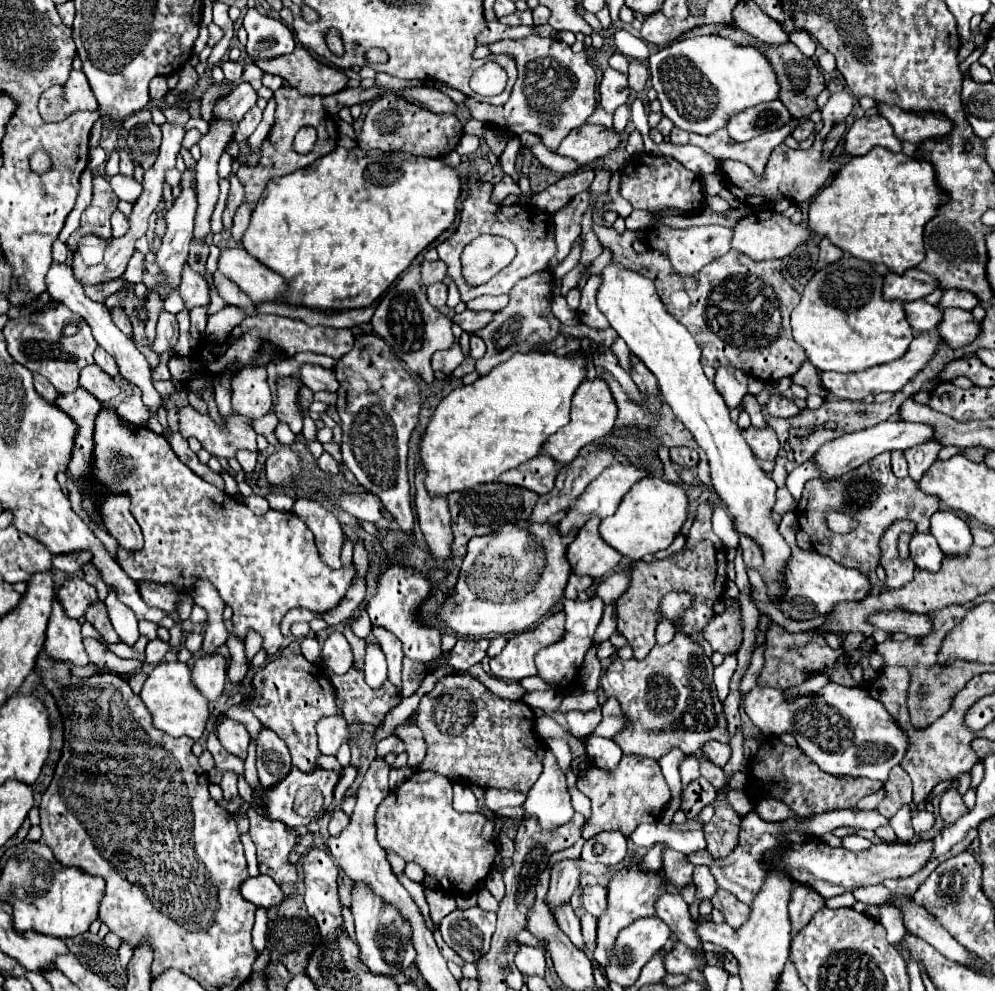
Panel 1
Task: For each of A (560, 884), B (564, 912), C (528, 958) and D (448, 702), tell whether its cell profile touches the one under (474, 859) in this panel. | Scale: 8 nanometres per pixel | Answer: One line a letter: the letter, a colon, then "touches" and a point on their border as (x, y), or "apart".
A: apart
B: apart
C: apart
D: touches (437, 772)

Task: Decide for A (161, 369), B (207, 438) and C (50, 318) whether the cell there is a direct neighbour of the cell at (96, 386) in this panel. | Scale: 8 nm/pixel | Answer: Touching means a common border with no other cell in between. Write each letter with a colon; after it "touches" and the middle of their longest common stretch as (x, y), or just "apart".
A: apart
B: apart
C: touches (81, 370)

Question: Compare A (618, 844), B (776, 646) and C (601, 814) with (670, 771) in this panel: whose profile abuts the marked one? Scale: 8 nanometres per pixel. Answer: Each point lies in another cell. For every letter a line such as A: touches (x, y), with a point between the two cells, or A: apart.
A: apart
B: apart
C: touches (664, 778)

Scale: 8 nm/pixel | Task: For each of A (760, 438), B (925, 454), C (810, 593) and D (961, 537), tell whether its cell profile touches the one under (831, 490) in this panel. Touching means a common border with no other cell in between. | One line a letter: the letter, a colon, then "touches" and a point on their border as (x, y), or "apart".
A: apart
B: touches (912, 479)
C: touches (839, 562)
D: touches (930, 519)

